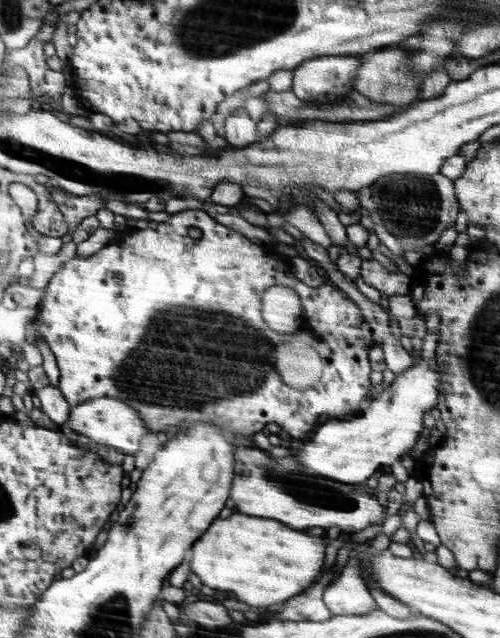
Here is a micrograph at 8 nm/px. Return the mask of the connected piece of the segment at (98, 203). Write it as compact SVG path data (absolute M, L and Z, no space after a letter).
M51 186L51 196L59 205L60 212L64 214L66 224L69 225L70 233L81 225L82 221L89 216L94 216L99 209L105 209L105 199L101 195L63 195L59 194L55 186Z

